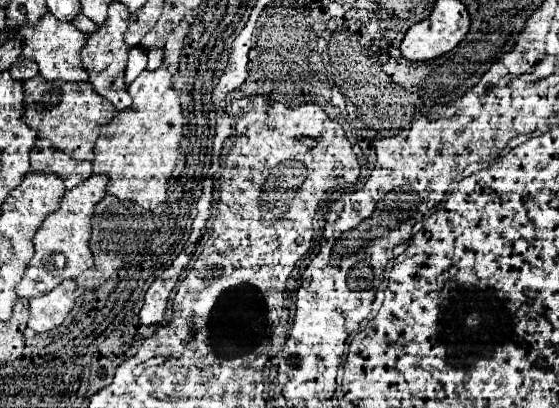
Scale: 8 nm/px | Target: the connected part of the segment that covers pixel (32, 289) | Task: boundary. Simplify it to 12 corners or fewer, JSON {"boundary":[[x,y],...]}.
{"boundary":[[106,173],[66,191],[34,235],[18,297],[46,295],[94,265],[90,219]]}

